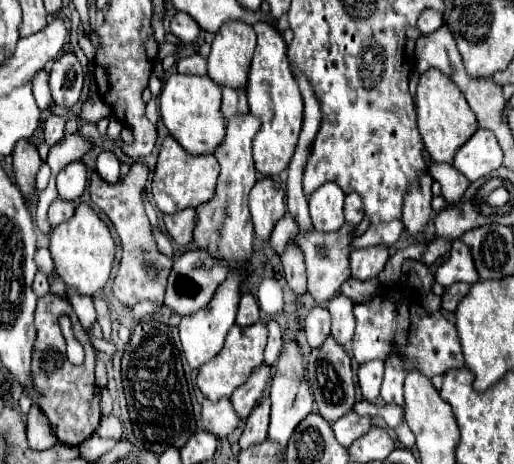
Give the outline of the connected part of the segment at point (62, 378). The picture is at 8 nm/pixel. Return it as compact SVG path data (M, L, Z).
M46 294L44 298L38 300L38 306L34 312L36 344L34 344L34 354L32 354L32 378L34 378L36 386L40 386L40 390L46 396L42 402L42 410L48 416L56 438L64 444L78 446L94 434L94 430L98 428L98 422L100 422L100 410L98 410L100 392L94 384L96 358L94 358L92 344L82 338L82 332L78 336L78 342L82 342L84 350L86 350L84 362L80 366L74 366L66 358L66 342L64 342L64 336L60 332L60 316L62 314L70 316L74 330L82 330L78 316L74 314L68 300L62 300L54 294Z

